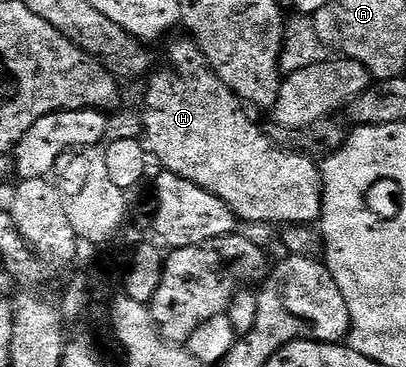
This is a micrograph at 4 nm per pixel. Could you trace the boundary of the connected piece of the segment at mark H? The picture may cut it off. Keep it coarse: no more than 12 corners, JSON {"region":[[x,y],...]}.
{"region":[[183,35],[143,137],[243,223],[314,226],[323,174],[251,122]]}

